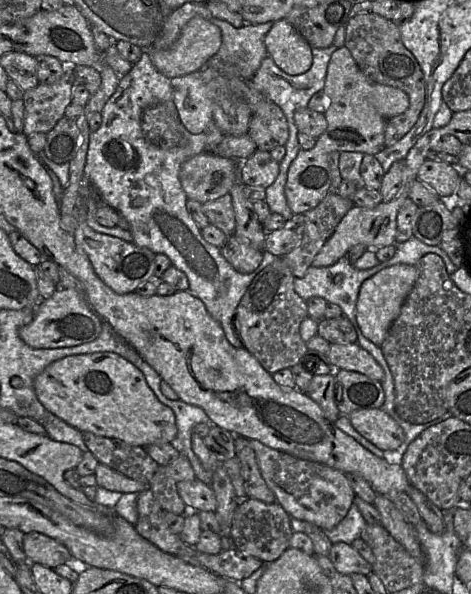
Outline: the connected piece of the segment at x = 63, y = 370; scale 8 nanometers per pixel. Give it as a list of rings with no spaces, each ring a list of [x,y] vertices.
[[[116,353],[71,355],[54,361],[35,377],[34,391],[49,412],[81,432],[141,447],[176,439],[174,412],[158,400],[142,372]]]

